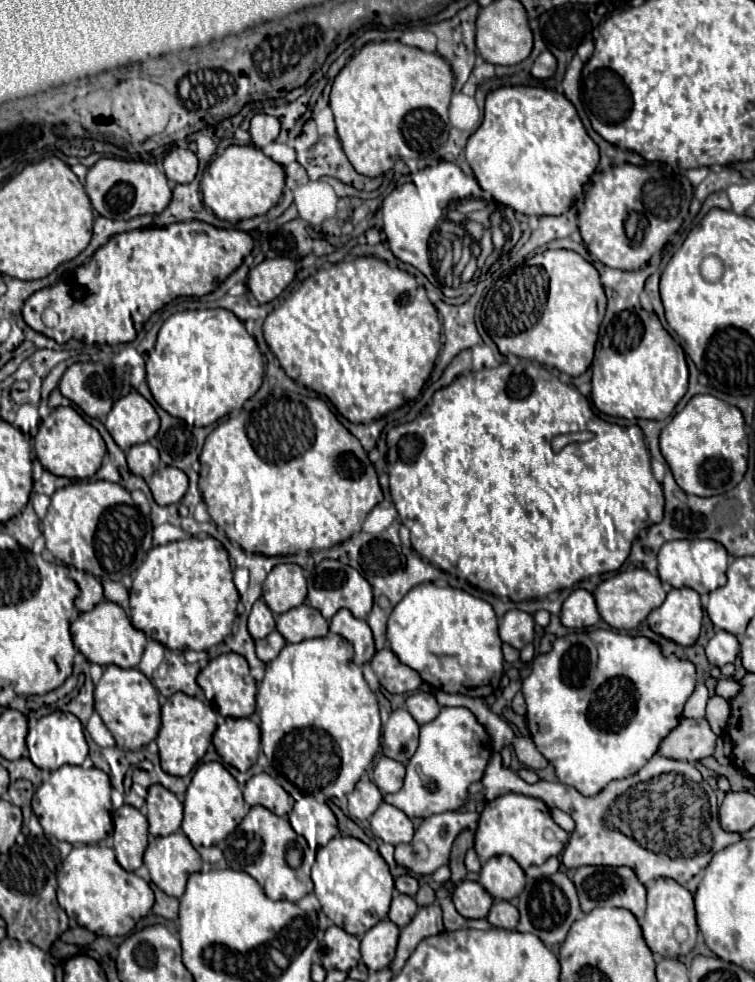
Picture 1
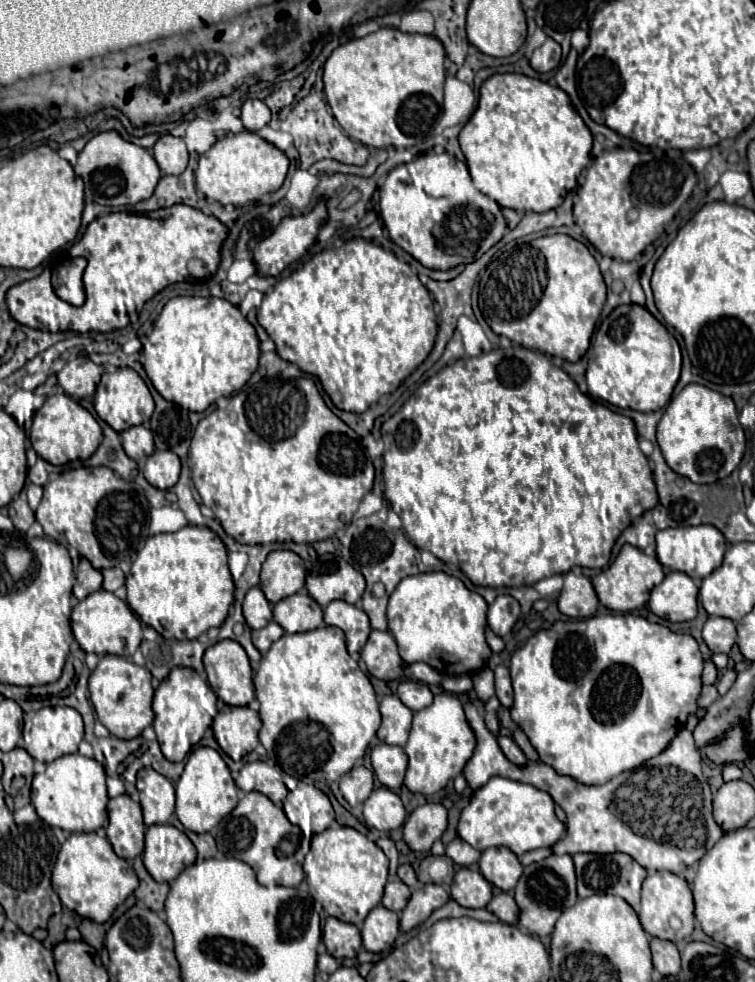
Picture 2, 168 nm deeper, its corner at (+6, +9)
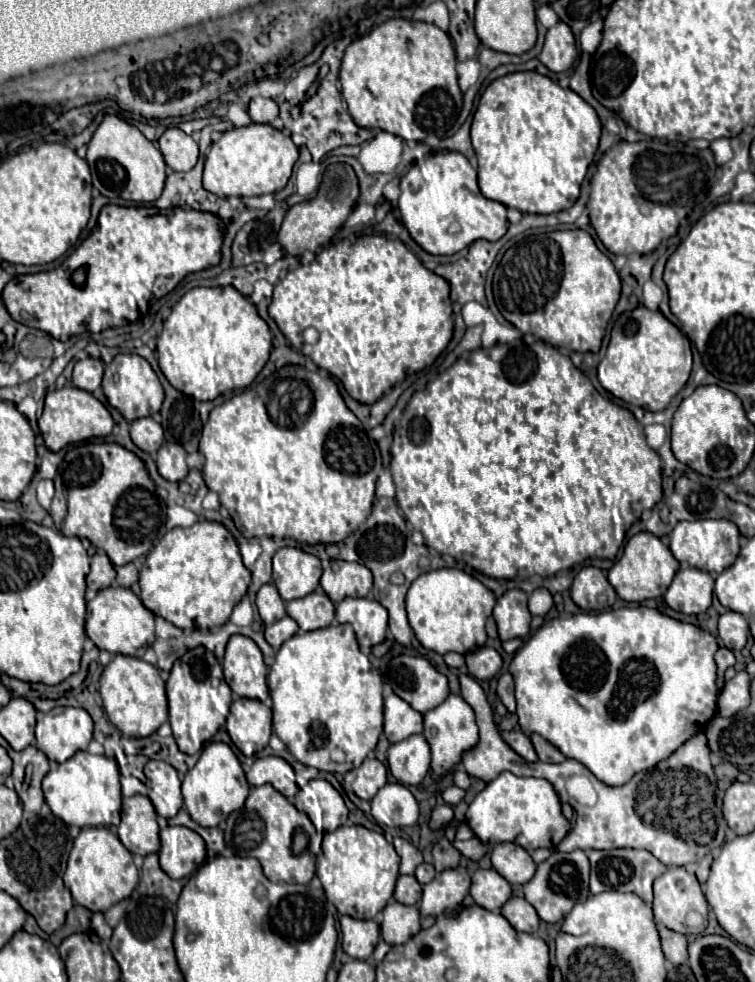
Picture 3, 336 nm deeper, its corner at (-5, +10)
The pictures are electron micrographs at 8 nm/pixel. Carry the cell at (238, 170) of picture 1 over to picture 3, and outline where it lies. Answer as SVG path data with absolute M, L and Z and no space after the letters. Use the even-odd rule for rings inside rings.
M250 124L242 128L232 128L222 132L222 136L212 144L206 164L204 164L204 188L216 196L262 196L278 192L286 186L292 166L298 160L298 148L292 138L272 128L270 124Z

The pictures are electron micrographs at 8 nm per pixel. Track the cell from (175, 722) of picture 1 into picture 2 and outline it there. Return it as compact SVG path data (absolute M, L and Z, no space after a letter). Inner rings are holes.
M177 667L177 671L171 671L169 679L163 679L157 687L153 697L153 711L153 729L157 733L157 741L165 759L181 763L211 727L211 721L217 715L217 695L195 671L185 671Z

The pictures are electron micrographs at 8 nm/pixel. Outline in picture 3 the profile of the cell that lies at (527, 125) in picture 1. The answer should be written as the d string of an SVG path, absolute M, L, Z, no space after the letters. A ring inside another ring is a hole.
M512 72L492 80L472 120L472 146L478 156L480 192L522 214L554 214L568 210L580 196L580 184L596 154L600 130L602 124L594 108L570 88L560 88L548 76L538 72Z

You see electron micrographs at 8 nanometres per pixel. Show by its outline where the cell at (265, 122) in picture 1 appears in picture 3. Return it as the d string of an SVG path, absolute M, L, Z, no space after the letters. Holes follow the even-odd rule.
M256 96L250 100L248 106L248 114L252 118L252 122L258 124L268 124L278 116L278 104L272 98L264 98L264 96Z

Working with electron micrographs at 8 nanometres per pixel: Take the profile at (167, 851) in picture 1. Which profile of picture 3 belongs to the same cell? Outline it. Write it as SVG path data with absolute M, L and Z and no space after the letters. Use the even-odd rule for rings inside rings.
M166 826L160 830L160 840L160 866L170 878L188 878L202 866L206 844L194 830L186 826Z

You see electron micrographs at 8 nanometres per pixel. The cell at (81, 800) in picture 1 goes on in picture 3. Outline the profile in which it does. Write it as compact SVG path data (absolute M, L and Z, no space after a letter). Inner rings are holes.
M76 752L70 760L58 764L56 770L50 770L44 776L42 790L54 816L62 818L70 826L118 826L122 805L120 776L116 760L94 756L90 752Z

